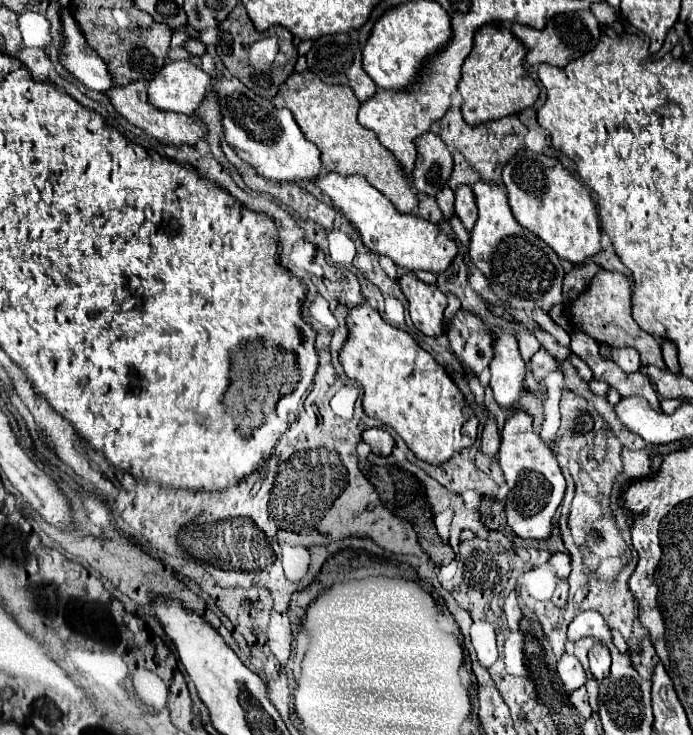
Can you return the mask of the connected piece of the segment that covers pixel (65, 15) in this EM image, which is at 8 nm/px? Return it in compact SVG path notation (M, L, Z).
M68 8L62 10L62 24L66 44L62 48L62 64L86 86L98 92L106 92L114 86L110 70L104 60L86 44L74 16Z

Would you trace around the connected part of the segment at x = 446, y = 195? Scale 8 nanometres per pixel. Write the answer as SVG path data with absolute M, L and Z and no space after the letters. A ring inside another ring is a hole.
M444 186L442 192L438 192L436 202L438 202L438 206L442 208L444 216L450 220L450 218L452 218L452 210L454 210L454 206L452 206L452 204L454 204L454 192L452 192L448 186Z

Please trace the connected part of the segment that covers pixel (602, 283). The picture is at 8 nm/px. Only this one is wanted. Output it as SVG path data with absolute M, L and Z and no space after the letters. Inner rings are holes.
M600 270L592 278L588 288L570 304L566 314L568 314L572 324L580 326L596 342L604 342L612 348L624 348L624 346L636 348L640 354L642 366L654 364L658 368L666 368L666 364L662 360L660 342L654 336L646 334L642 328L638 328L638 324L630 316L630 308L632 308L632 284L630 284L630 280L622 272Z

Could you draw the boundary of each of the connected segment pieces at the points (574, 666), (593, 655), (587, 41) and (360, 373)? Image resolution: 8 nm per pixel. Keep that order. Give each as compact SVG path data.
M564 654L558 662L558 674L564 682L566 692L574 692L586 684L586 672L574 654Z
M596 642L590 652L588 652L588 660L590 660L590 670L592 676L600 682L602 678L606 678L610 674L610 652L604 644Z
M582 10L582 12L568 12L568 14L560 14L556 18L552 18L544 30L536 30L530 26L522 26L522 24L514 24L512 32L516 38L522 38L524 46L528 48L528 56L526 62L530 66L540 66L540 64L552 64L552 66L566 66L572 60L584 56L586 52L590 52L600 38L600 24L594 18L594 14L590 10Z
M370 304L352 308L346 320L350 338L340 352L340 362L344 372L364 388L364 412L394 428L428 464L444 464L456 452L470 448L480 420L448 372L408 332L386 324Z

